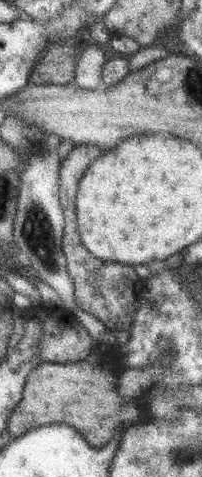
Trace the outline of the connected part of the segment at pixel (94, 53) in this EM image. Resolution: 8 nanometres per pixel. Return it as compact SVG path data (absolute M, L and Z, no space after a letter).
M86 46L77 59L72 86L84 90L94 90L101 86L101 69L104 63L104 46Z

